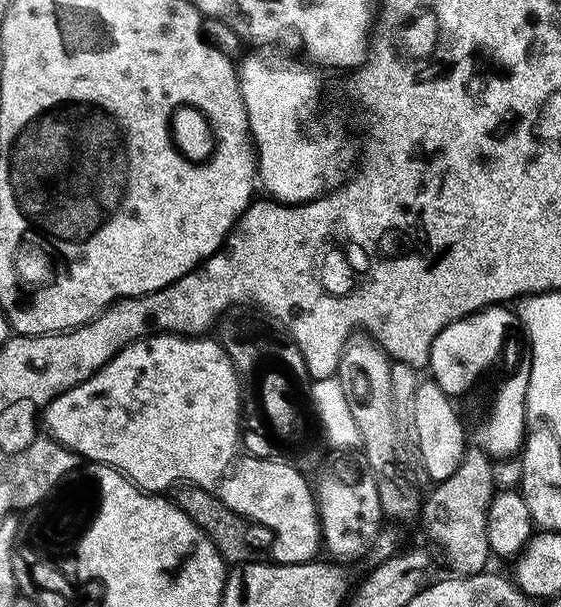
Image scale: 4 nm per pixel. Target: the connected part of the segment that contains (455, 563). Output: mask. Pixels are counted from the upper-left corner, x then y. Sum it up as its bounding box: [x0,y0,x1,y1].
[420,446,496,577]

